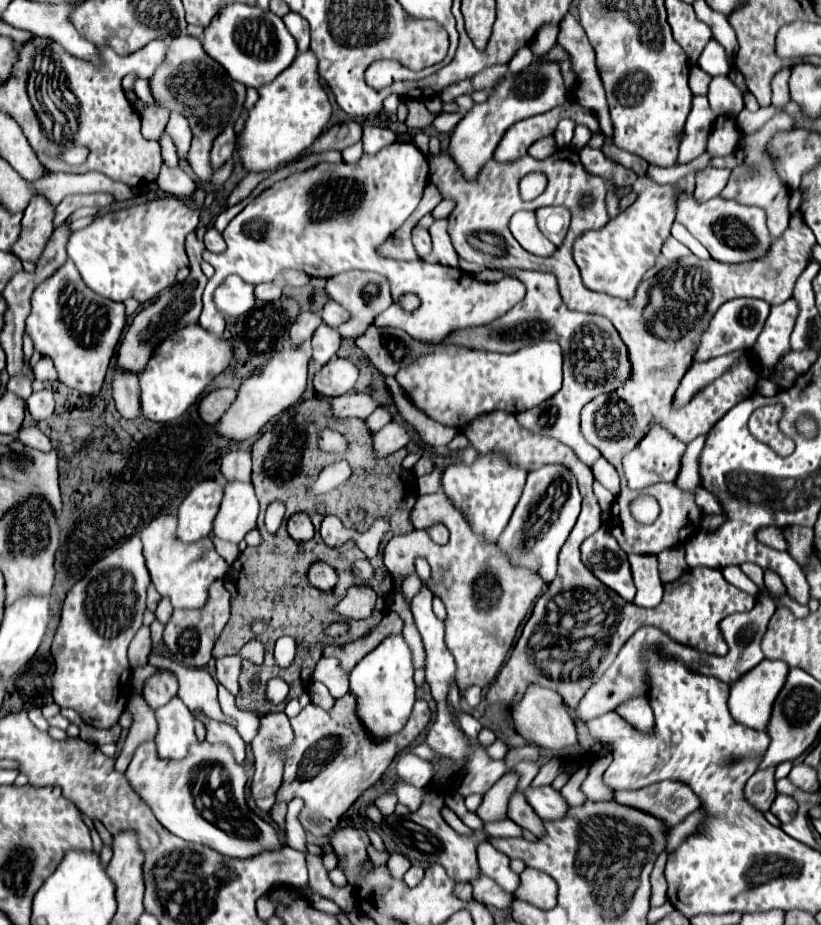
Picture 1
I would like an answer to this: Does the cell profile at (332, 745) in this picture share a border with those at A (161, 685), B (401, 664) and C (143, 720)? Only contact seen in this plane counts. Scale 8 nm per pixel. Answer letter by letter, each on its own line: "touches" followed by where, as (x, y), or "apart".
A: apart
B: touches (365, 723)
C: apart

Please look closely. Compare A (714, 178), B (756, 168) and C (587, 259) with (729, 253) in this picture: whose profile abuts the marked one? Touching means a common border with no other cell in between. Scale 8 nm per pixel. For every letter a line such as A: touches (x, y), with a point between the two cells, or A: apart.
A: touches (704, 201)
B: touches (751, 205)
C: touches (677, 202)

